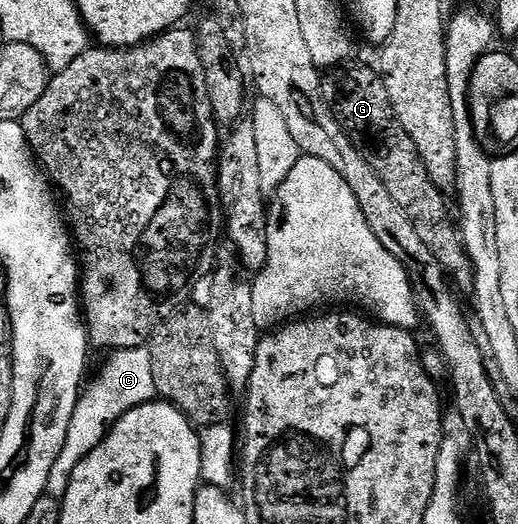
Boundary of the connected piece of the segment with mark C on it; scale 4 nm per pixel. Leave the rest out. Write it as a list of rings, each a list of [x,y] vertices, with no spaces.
[[[149,348],[119,349],[111,352],[103,367],[102,373],[94,377],[94,382],[83,388],[76,407],[72,411],[72,423],[68,423],[68,435],[64,439],[64,447],[60,447],[60,455],[56,455],[56,463],[52,463],[52,475],[48,475],[46,493],[51,497],[61,498],[68,491],[72,471],[80,467],[80,459],[84,459],[106,437],[106,433],[128,411],[156,397],[156,383],[152,379],[152,355]]]

